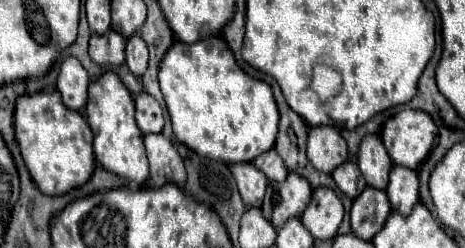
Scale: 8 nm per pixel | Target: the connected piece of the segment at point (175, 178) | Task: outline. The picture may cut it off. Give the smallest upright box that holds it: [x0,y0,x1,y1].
[143,134,187,186]

